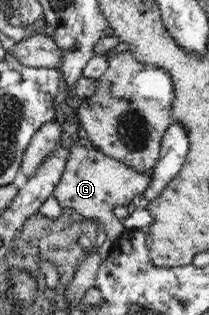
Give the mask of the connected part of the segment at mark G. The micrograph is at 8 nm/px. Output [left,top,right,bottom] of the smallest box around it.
[52,141,151,241]

